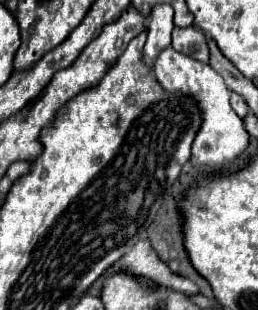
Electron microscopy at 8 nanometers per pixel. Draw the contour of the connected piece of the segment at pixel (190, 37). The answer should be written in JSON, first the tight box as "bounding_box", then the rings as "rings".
{"bounding_box":[172,27,208,63],"rings":[[[174,27],[172,33],[172,47],[200,63],[208,63],[208,45],[206,45],[206,35],[202,29],[196,27]]]}

